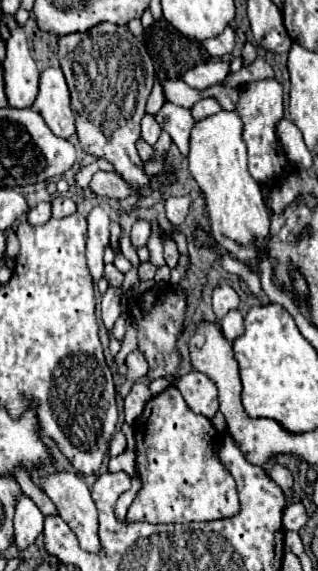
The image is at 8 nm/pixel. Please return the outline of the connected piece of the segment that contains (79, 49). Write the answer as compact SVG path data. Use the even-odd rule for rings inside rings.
M110 23L96 25L82 33L70 33L58 39L58 61L70 89L70 107L76 117L76 135L80 147L96 157L106 157L142 199L150 187L150 177L142 171L142 159L136 151L140 121L146 111L146 99L154 85L154 63L148 53L140 55L134 35L126 27Z

